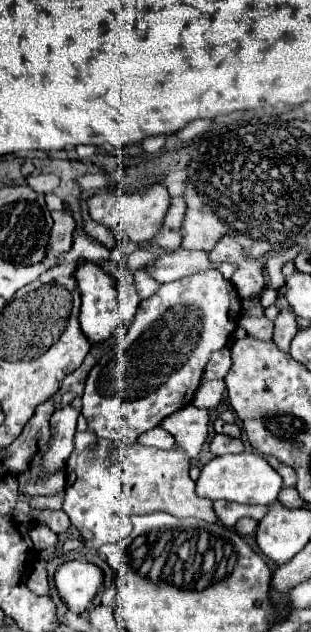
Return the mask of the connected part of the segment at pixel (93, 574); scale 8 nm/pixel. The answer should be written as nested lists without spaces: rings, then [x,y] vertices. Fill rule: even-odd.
[[[72,560],[58,566],[54,584],[60,592],[62,602],[68,606],[68,610],[82,614],[92,606],[94,596],[102,588],[104,574],[92,562]]]

